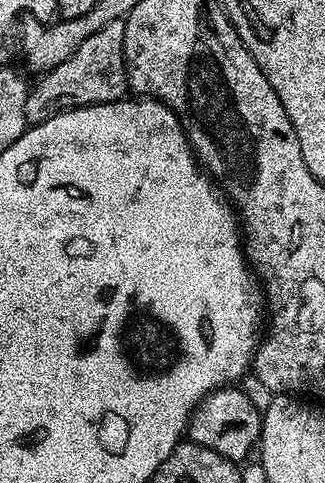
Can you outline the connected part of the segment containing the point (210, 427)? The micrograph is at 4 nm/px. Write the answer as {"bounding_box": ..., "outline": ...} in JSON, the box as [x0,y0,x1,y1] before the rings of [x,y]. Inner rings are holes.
{"bounding_box":[186,387,262,463],"outline":[[[221,387],[212,390],[193,411],[190,424],[186,430],[187,436],[194,442],[204,447],[210,447],[210,451],[218,451],[226,459],[240,463],[245,460],[244,456],[248,452],[255,450],[260,444],[260,425],[262,422],[262,410],[252,402],[243,388],[240,387]]]}

